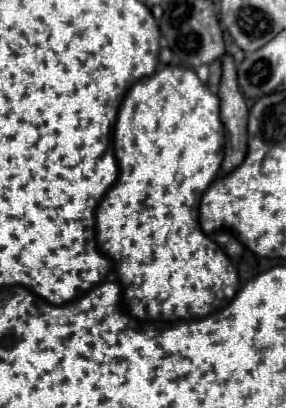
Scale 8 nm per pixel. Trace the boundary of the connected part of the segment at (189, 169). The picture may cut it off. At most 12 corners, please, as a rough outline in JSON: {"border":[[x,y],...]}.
{"border":[[164,66],[120,106],[96,246],[136,320],[226,308],[198,226],[218,96]]}

